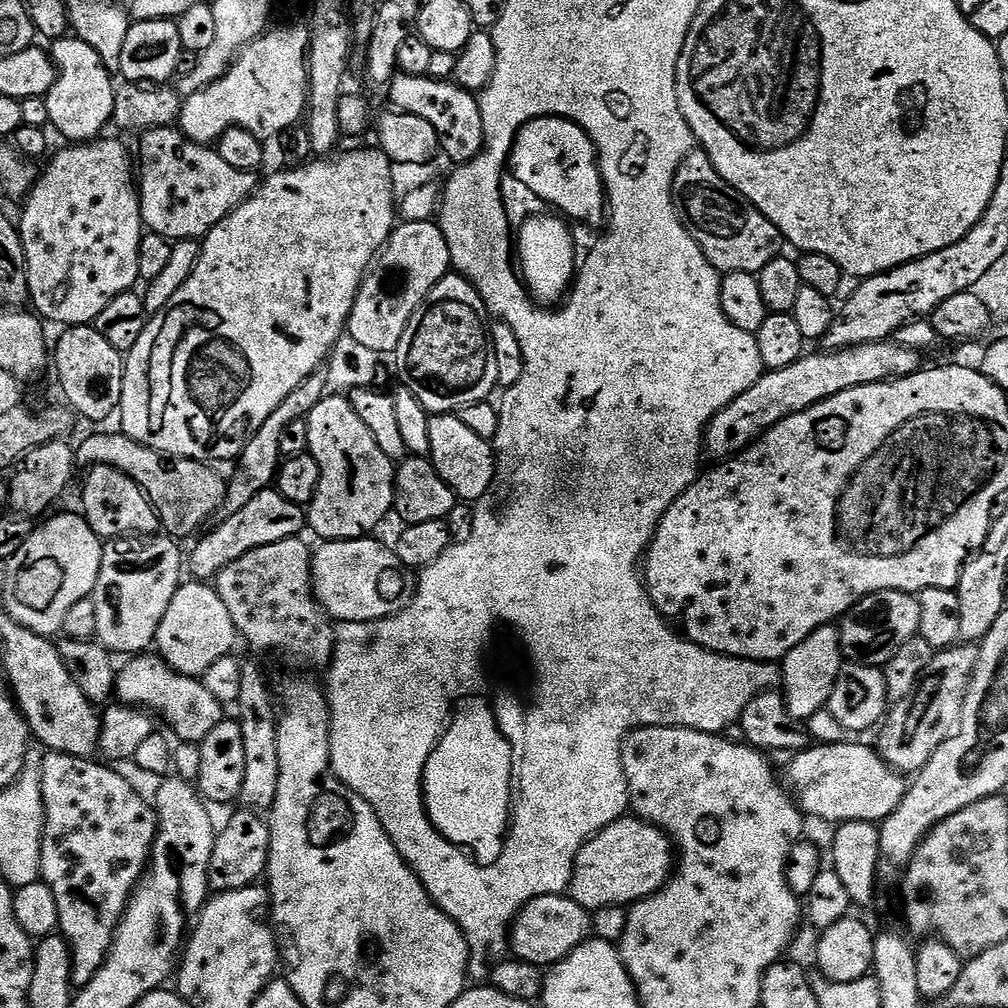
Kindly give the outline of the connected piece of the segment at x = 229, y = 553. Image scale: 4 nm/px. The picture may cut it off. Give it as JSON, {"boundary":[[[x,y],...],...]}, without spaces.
{"boundary":[[[269,490],[258,494],[246,506],[242,506],[238,514],[220,520],[217,525],[213,532],[205,531],[195,541],[197,544],[192,560],[190,556],[190,568],[192,564],[192,572],[196,575],[193,577],[200,582],[215,581],[219,572],[230,566],[230,562],[242,558],[242,554],[250,554],[250,550],[258,550],[258,546],[270,546],[291,536],[300,536],[306,528],[306,512],[301,505],[282,498],[280,492]]]}

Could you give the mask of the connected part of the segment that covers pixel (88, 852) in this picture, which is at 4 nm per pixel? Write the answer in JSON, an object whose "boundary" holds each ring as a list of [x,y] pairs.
{"boundary":[[[44,752],[44,761],[42,762],[42,802],[44,803],[44,837],[42,838],[42,858],[40,859],[40,874],[43,883],[54,890],[54,902],[58,902],[58,918],[60,919],[59,935],[68,941],[68,948],[72,952],[72,983],[77,989],[86,986],[94,974],[102,966],[102,962],[108,956],[112,948],[112,940],[116,937],[116,927],[120,925],[120,920],[124,917],[124,911],[128,909],[128,901],[132,898],[137,884],[140,883],[152,858],[152,847],[156,841],[156,830],[158,821],[156,819],[156,810],[151,803],[148,804],[142,797],[136,793],[136,788],[124,776],[119,776],[115,772],[115,767],[107,763],[99,762],[95,764],[95,759],[85,758],[83,756],[71,756],[61,752]]]}

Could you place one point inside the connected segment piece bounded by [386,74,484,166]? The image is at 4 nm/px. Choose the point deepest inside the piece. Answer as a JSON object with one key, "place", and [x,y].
{"place":[455,113]}

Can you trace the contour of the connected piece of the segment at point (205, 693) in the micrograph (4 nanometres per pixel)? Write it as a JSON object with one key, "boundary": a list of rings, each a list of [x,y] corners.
{"boundary":[[[140,654],[135,658],[129,659],[128,664],[119,669],[116,678],[115,695],[118,697],[119,703],[137,708],[143,708],[149,713],[157,714],[176,731],[176,740],[185,744],[199,745],[201,740],[206,738],[206,734],[210,734],[210,730],[214,730],[214,726],[218,726],[218,722],[222,722],[226,718],[226,708],[218,702],[218,698],[214,698],[214,694],[210,694],[210,690],[206,690],[203,679],[194,676],[183,676],[180,672],[167,664],[159,655],[156,654]]]}

